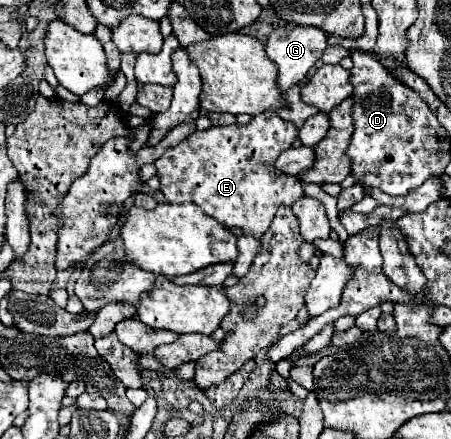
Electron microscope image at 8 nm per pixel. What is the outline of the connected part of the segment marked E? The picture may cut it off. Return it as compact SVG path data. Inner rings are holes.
M275 110L253 116L247 124L231 124L225 128L213 126L203 132L197 130L179 146L165 150L155 162L161 192L169 204L193 202L217 222L261 238L277 206L291 206L305 196L299 178L287 176L275 168L277 156L291 148L295 138L297 128L281 120Z

